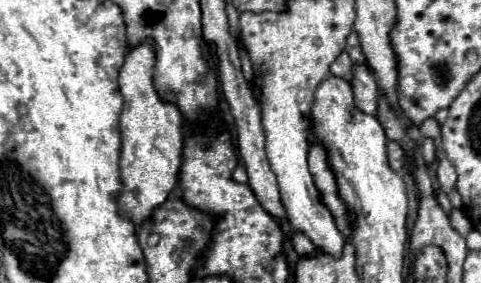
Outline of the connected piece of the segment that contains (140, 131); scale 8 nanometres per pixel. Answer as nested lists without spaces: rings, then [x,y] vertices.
[[[143,41],[125,55],[125,65],[119,73],[119,89],[123,95],[121,111],[121,161],[119,173],[123,189],[117,197],[119,213],[135,223],[139,229],[155,207],[161,207],[169,199],[169,191],[177,183],[177,173],[181,165],[183,133],[181,133],[181,113],[175,105],[163,103],[153,87],[153,45]]]

